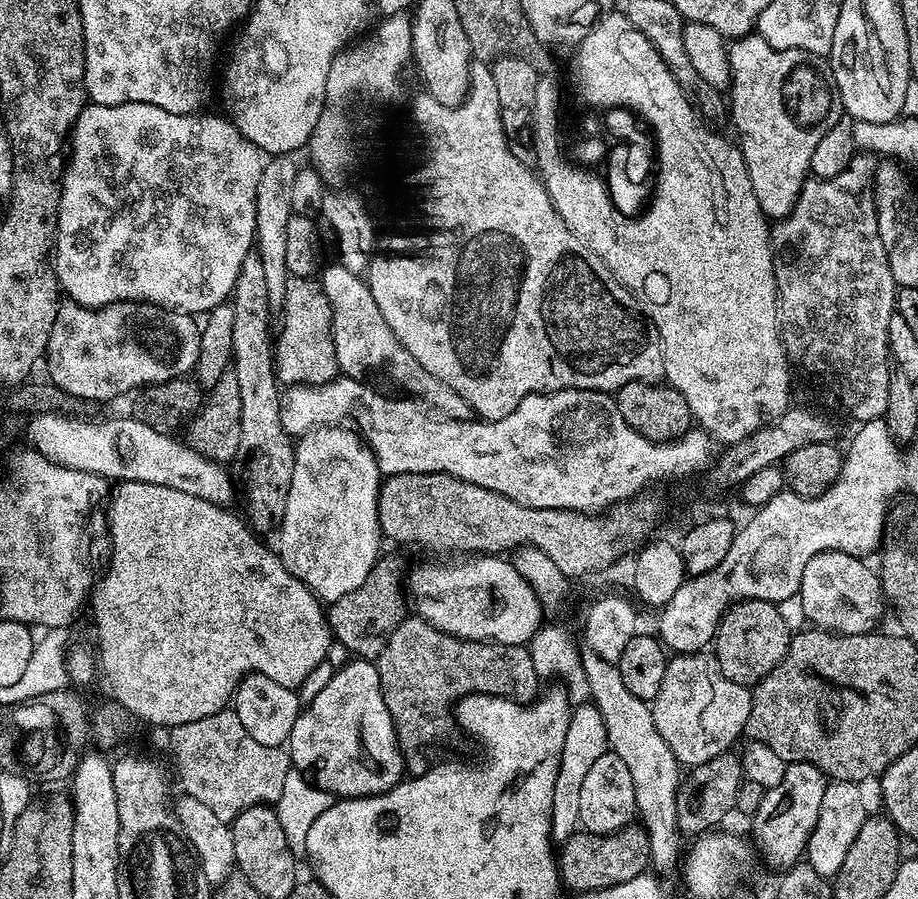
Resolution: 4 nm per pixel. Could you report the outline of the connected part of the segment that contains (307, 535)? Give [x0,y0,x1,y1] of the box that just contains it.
[276,425,384,604]

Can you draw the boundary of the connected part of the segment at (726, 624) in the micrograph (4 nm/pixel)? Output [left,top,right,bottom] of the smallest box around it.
[714,600,790,686]

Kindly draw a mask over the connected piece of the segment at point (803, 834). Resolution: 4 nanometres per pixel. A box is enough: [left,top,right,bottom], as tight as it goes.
[750,762,829,870]

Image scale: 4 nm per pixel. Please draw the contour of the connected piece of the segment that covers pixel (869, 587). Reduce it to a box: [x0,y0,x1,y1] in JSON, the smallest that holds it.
[799,552,886,636]

